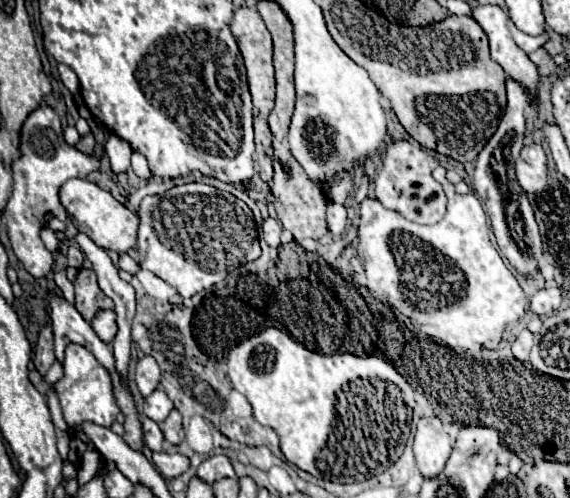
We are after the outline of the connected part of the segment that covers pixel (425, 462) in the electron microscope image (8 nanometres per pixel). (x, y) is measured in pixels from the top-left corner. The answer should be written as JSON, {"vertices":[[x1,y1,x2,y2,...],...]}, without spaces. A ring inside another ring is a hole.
{"vertices":[[437,415,421,417,413,433,413,453,423,477,437,477,451,453,451,439]]}

